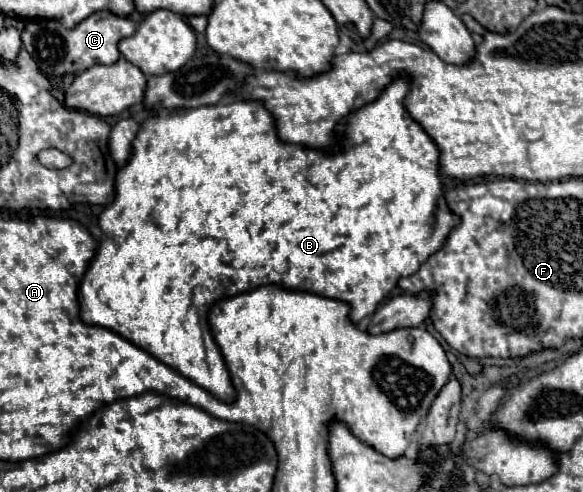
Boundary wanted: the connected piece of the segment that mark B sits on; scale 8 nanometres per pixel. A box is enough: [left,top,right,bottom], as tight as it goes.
[79,75,459,401]

